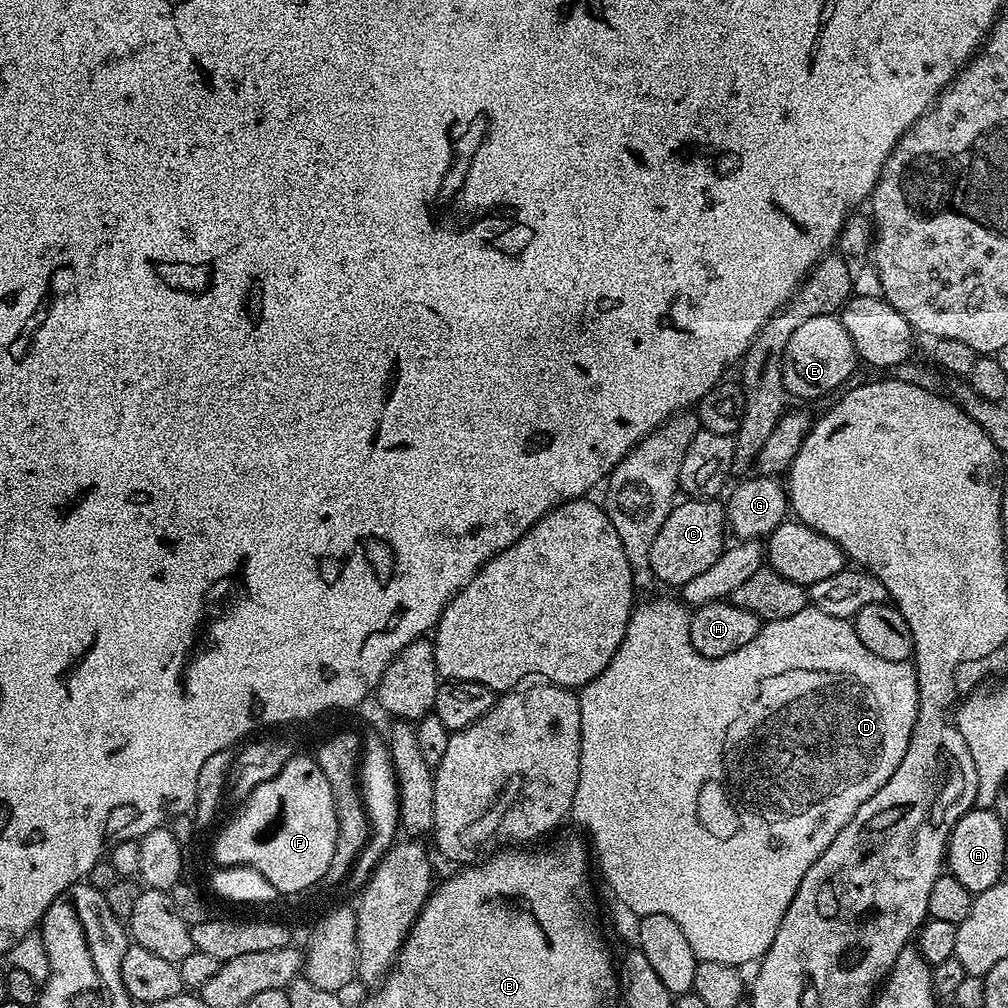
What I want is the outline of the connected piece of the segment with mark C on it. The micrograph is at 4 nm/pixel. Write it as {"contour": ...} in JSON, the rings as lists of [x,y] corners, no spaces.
{"contour":[[[684,498],[662,523],[649,552],[650,566],[661,585],[683,586],[690,578],[714,566],[726,547],[726,508],[713,498]]]}

